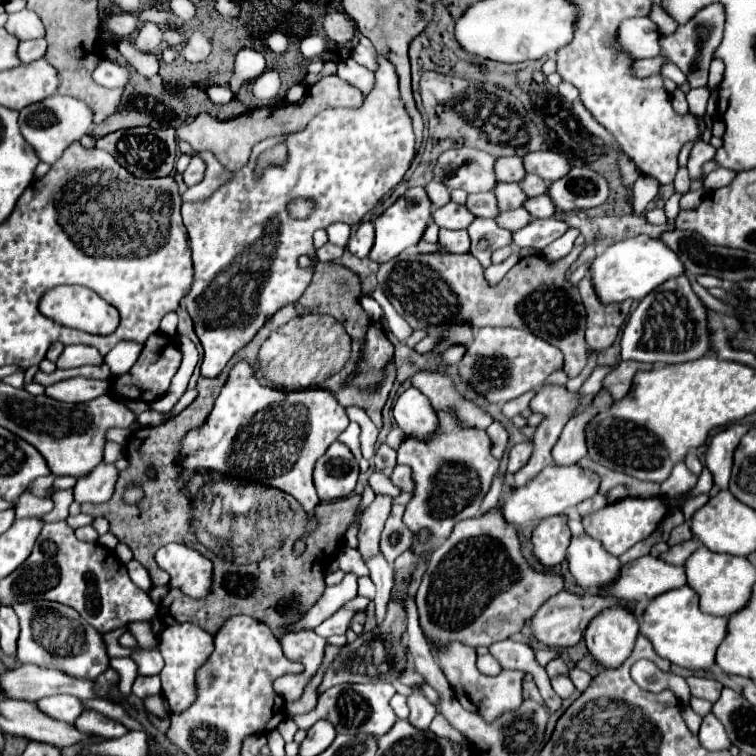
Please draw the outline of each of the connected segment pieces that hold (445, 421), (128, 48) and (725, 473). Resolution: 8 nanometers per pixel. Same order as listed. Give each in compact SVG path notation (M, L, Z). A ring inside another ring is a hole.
M438 411L438 421L438 429L426 441L404 439L398 447L398 463L412 469L416 485L402 521L414 535L410 551L420 557L426 557L440 543L444 543L456 521L478 515L482 499L488 493L500 465L500 461L492 455L492 441L486 431L462 425L452 411ZM420 531L430 531L430 539L420 541Z
M118 39L120 53L124 55L130 65L141 76L150 79L158 73L158 59L154 53L142 53L138 51L128 39Z
M734 423L724 431L720 431L718 435L714 435L710 441L710 447L706 451L706 467L710 469L714 483L720 489L728 489L728 481L732 473L732 455L746 431L748 427Z

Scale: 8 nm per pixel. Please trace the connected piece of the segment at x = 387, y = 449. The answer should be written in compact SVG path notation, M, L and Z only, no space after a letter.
M380 445L376 455L374 455L374 465L378 471L390 471L396 467L396 449L392 449L390 445Z

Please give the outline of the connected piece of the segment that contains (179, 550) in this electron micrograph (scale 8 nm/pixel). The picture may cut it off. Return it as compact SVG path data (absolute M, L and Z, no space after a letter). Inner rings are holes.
M180 543L164 545L156 551L156 563L170 575L170 587L178 587L194 599L210 592L212 563L194 549Z

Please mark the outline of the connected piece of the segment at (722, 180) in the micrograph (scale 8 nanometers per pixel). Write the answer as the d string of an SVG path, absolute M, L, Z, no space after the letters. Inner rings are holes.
M720 167L720 169L712 171L712 173L704 179L704 189L706 189L706 191L716 191L716 189L728 185L732 179L734 179L734 171L730 171L730 169L726 169L726 167Z

